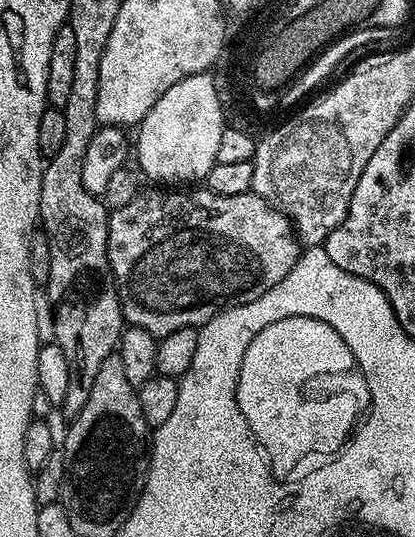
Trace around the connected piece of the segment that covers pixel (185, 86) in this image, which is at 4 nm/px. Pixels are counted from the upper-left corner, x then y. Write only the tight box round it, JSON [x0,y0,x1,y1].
[137,72,225,183]

